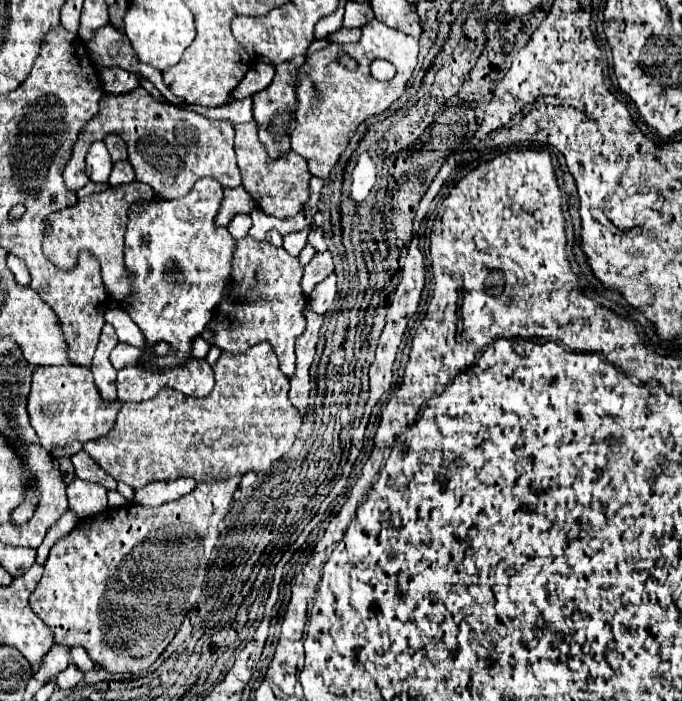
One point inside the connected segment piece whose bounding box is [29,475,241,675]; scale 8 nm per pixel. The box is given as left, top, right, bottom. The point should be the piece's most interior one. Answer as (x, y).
(111, 586)

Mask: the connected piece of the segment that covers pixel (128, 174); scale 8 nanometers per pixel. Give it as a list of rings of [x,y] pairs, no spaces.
[[[129,161],[115,163],[111,177],[109,177],[109,183],[111,185],[123,185],[123,183],[131,183],[131,181],[135,181],[135,171],[133,171],[131,163]]]

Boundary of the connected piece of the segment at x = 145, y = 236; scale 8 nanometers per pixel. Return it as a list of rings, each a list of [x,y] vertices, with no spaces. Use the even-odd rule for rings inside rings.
[[[205,177],[181,199],[153,199],[147,205],[135,203],[129,211],[125,269],[131,277],[131,295],[121,301],[121,307],[143,331],[147,343],[139,365],[149,371],[183,367],[193,359],[193,339],[203,333],[207,321],[211,321],[211,311],[223,295],[235,239],[227,229],[219,229],[213,223],[221,199],[223,187],[211,177]],[[159,341],[169,343],[171,351],[167,355],[153,353]]]

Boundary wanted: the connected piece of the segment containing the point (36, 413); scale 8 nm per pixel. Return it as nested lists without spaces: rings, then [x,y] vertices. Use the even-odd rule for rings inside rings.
[[[61,365],[61,367],[39,367],[33,373],[31,397],[29,397],[29,417],[31,425],[39,435],[41,445],[51,453],[51,457],[73,457],[91,439],[105,437],[117,421],[121,401],[103,401],[99,395],[91,369]]]

